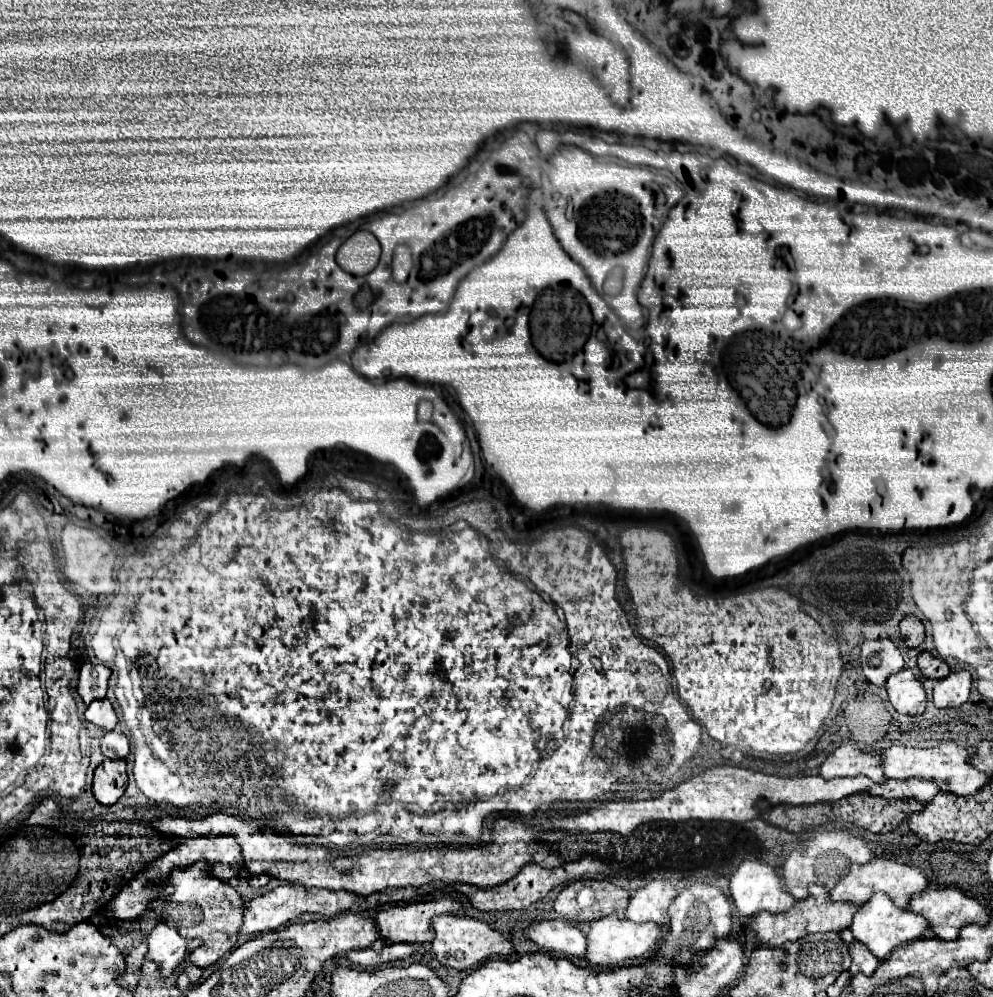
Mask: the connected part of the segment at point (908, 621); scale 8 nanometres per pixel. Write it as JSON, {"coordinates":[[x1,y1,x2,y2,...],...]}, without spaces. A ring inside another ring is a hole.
{"coordinates":[[907,616,907,618,901,620,899,626,901,626,901,638,903,638,905,646,917,648,925,640,925,626,919,618]]}

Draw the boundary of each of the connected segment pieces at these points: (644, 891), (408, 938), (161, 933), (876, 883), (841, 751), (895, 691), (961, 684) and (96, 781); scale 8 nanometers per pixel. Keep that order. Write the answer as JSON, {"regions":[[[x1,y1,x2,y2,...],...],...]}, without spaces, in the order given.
{"regions":[[[651,880,647,886,639,888,627,904,625,918,631,922,655,922,657,926,669,924,667,908,677,896,677,890,665,880]],[[437,896,429,902,391,906,375,916,375,924,385,944,423,944,433,940,435,934,431,930,431,920,439,914,463,914,463,904,451,896]],[[159,922,147,936,147,946,147,960,157,962,161,966,161,974,167,976,185,958,189,940,183,938,175,926]],[[873,858,867,864,853,864,851,872,841,878,835,888,829,890,829,900,835,902,851,902,851,904,863,904,865,900,869,900,871,892,883,892,887,894,893,904,897,904,899,908,907,908,909,900,913,894,919,894,921,890,925,890,929,884,927,876,917,868,917,866,907,866,907,864,899,864,895,860,887,860,887,858]],[[843,742,819,768,821,776,831,778,845,778,845,776,867,776,873,782,887,782,881,770,881,754,863,752,853,742]],[[905,668,905,670,889,676,885,688,889,694,889,702,893,704,893,708,897,712,909,714,909,716,925,712,927,696,925,696,925,688,923,688,921,680,915,676,915,672]],[[965,670,951,672,947,678,937,680,933,688,933,702,939,708,961,706,969,700,971,692,971,674]],[[105,760,97,770,93,778,93,796,99,804,111,806,115,804,127,784,127,764,125,760]]]}

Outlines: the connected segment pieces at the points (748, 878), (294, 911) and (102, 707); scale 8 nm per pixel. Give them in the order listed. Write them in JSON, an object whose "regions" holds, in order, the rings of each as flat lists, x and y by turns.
{"regions":[[[745,860,737,866,729,880,729,892,743,916,753,916,763,910,785,912,795,902,795,898,783,888,775,868,755,860]],[[285,884,285,886,277,886,271,892,267,892,265,896,259,896,255,900,249,902,249,906,245,908,245,922,241,928,241,934,245,936,257,936,269,930,277,930,281,928,285,922,297,918,303,912,311,912,311,914,323,914,323,916,335,916,341,912,361,912,363,908,369,908,369,898,357,896,353,892,347,890,323,890,323,888,305,888,305,886,297,886,297,884]],[[107,698,91,702,85,710,85,718,103,730,113,730,117,726,117,714]]]}

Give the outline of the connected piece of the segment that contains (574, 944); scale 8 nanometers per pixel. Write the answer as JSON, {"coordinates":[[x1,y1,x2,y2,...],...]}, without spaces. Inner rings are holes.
{"coordinates":[[543,920,527,926,523,934,545,952,569,954,579,958,585,956,585,934,567,920]]}

